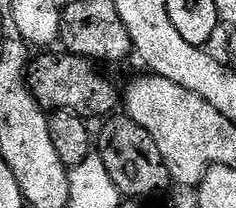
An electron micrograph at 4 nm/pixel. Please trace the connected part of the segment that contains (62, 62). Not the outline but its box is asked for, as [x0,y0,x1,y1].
[26,52,122,120]

